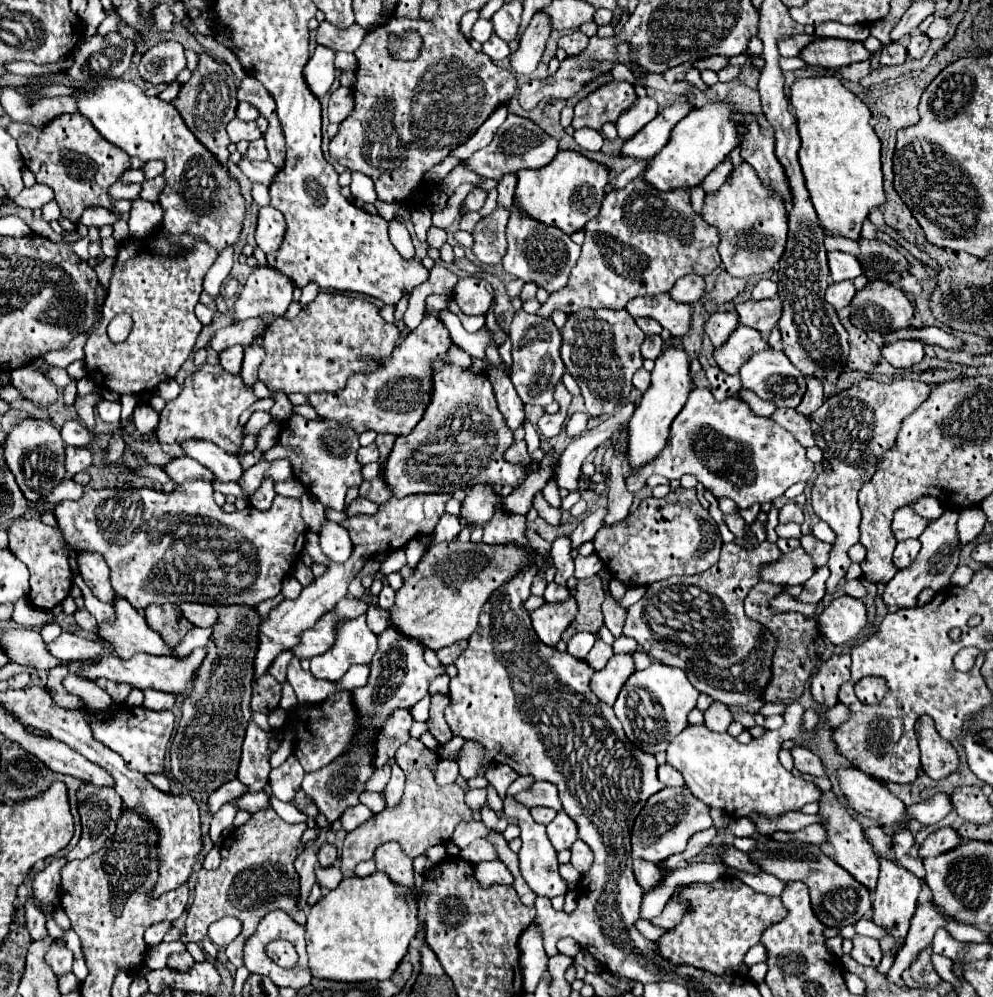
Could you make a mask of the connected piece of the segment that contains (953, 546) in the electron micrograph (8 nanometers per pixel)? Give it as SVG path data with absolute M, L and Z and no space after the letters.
M943 514L941 518L937 518L933 524L929 524L925 528L925 532L919 536L923 548L921 554L917 556L917 562L913 562L913 566L899 570L895 574L893 580L887 582L885 586L885 594L883 600L887 606L905 606L905 608L913 608L917 606L917 596L923 588L931 588L935 592L943 590L945 586L949 586L949 580L953 576L953 572L957 570L959 564L959 554L961 554L961 542L959 542L959 532L957 532L957 516L951 514Z

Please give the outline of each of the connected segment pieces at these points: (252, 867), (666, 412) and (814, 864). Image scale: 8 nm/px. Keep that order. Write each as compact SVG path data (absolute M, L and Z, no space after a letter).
M273 808L255 812L243 826L233 828L221 844L223 860L219 868L211 872L201 868L197 872L195 900L185 920L187 940L203 942L209 924L223 916L235 916L241 920L243 930L231 944L227 944L225 954L229 962L239 968L243 964L241 946L245 938L253 934L261 914L267 914L277 906L281 906L287 914L293 910L293 898L297 898L297 872L293 870L293 862L297 858L297 842L305 830L307 824L287 824L277 816Z
M667 346L657 358L651 372L651 386L643 394L639 406L629 424L629 464L631 470L637 470L641 464L653 460L665 446L669 436L669 426L681 408L687 402L687 396L693 388L693 378L689 370L689 356L681 346Z
M773 838L759 840L759 848L749 854L757 864L765 866L765 872L781 878L781 880L801 880L807 884L811 894L811 906L821 922L831 928L843 928L849 924L855 924L859 918L869 916L873 910L873 900L869 888L865 888L861 882L857 882L845 868L841 868L837 862L833 862L829 856L825 856L819 846L799 842L799 840L787 840L787 842L775 842Z

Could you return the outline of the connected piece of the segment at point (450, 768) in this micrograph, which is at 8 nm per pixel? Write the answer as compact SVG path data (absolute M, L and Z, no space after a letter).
M441 760L439 766L437 766L437 784L445 786L445 784L455 784L457 778L459 778L459 768L457 768L457 762L455 760Z

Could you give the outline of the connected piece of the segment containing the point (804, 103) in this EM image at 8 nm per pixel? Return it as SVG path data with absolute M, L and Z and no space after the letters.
M835 76L795 82L791 106L795 108L801 136L799 162L825 234L839 234L849 240L861 238L861 226L871 210L887 202L881 172L881 140L869 124L869 108Z

